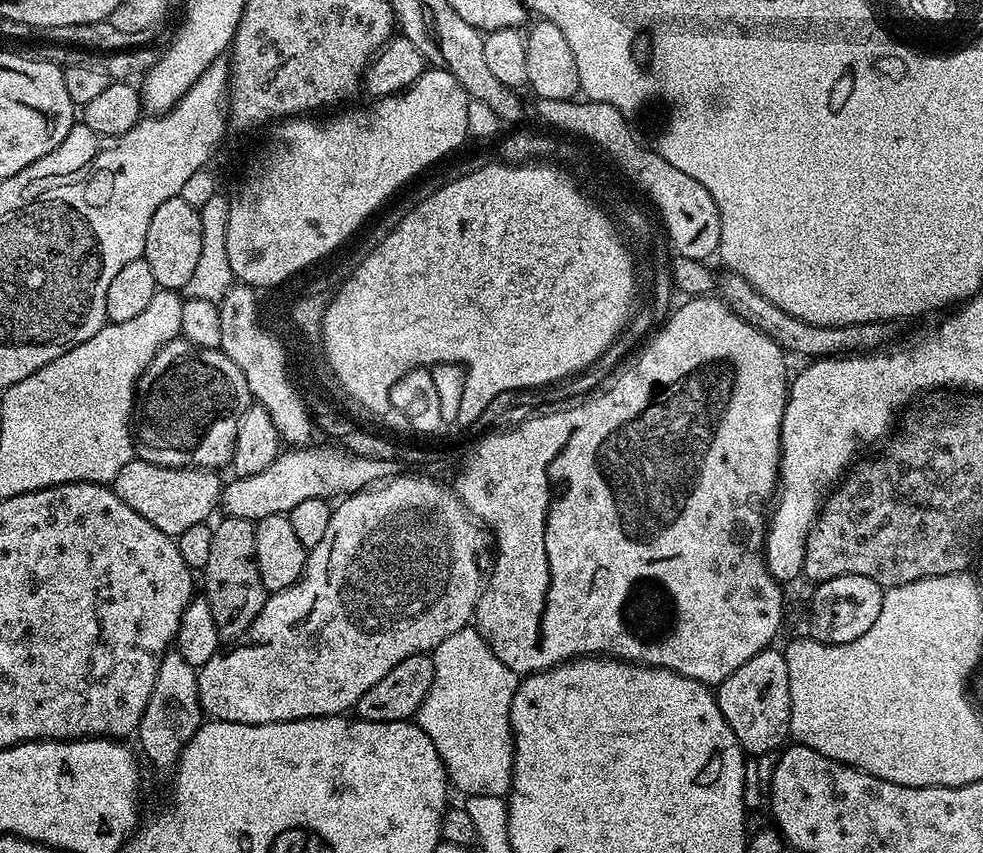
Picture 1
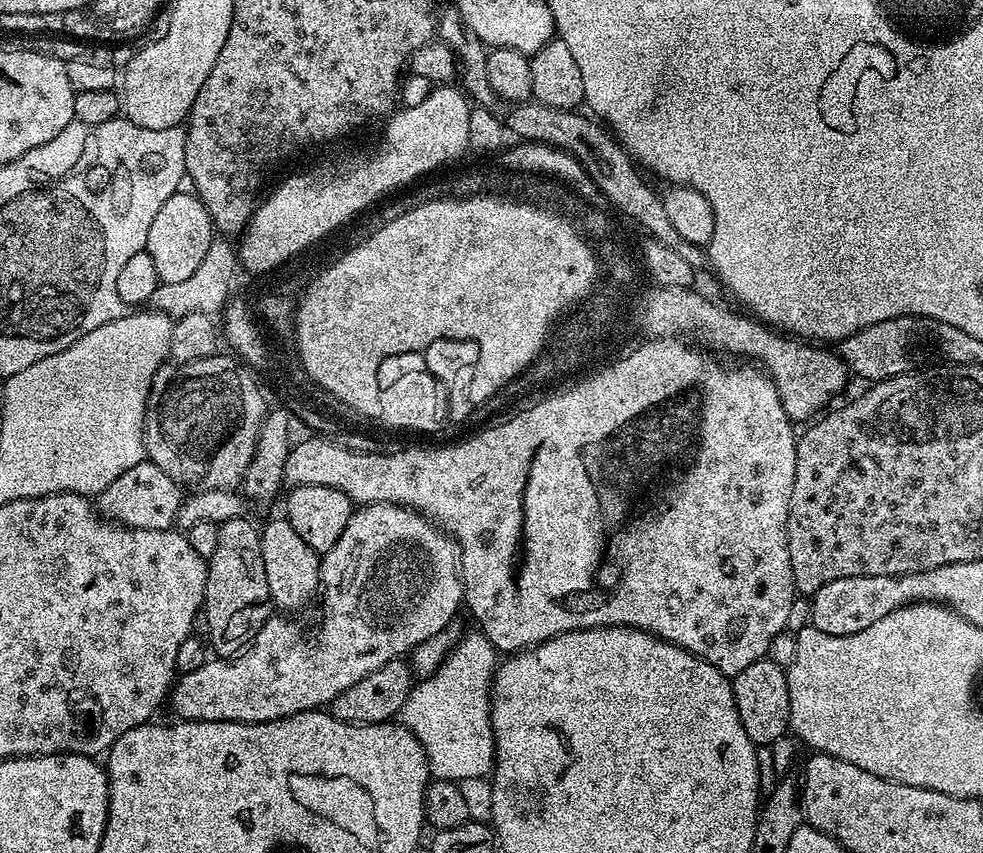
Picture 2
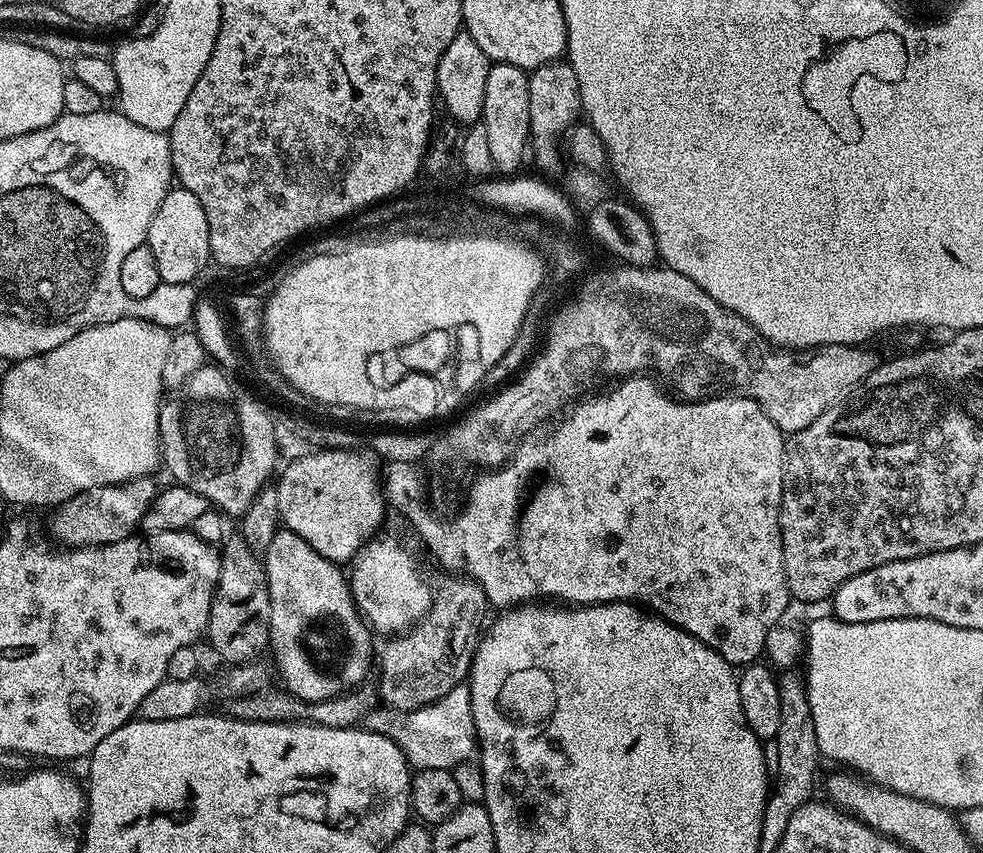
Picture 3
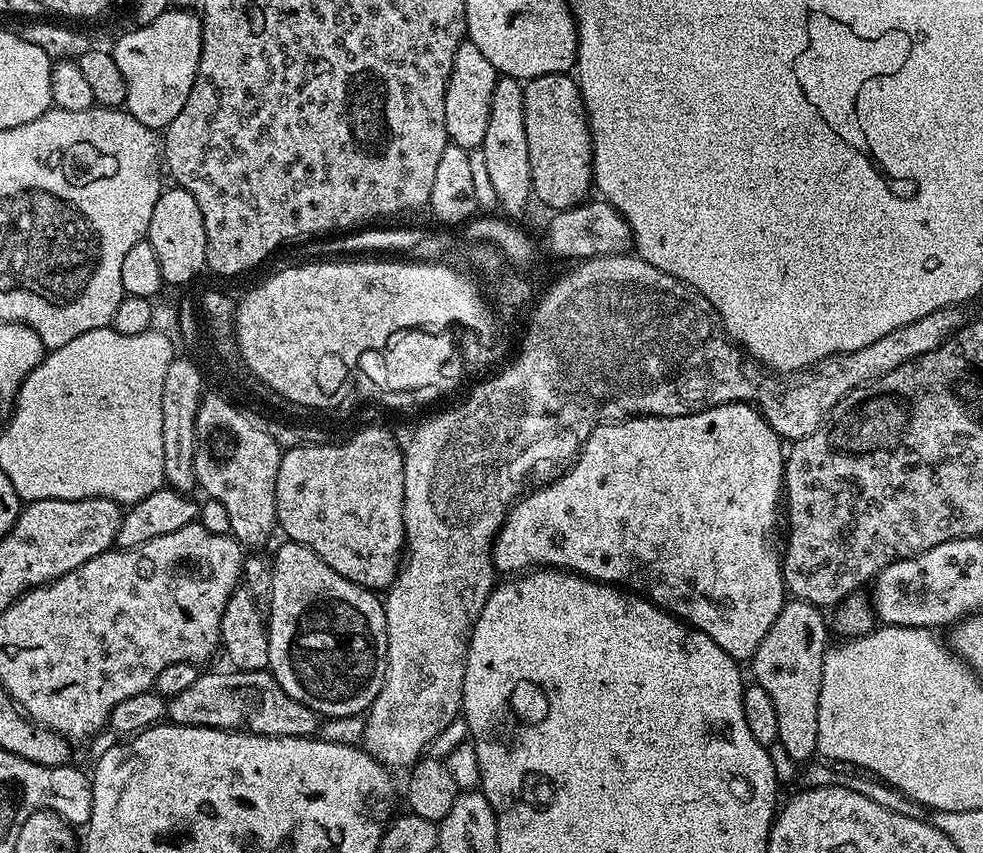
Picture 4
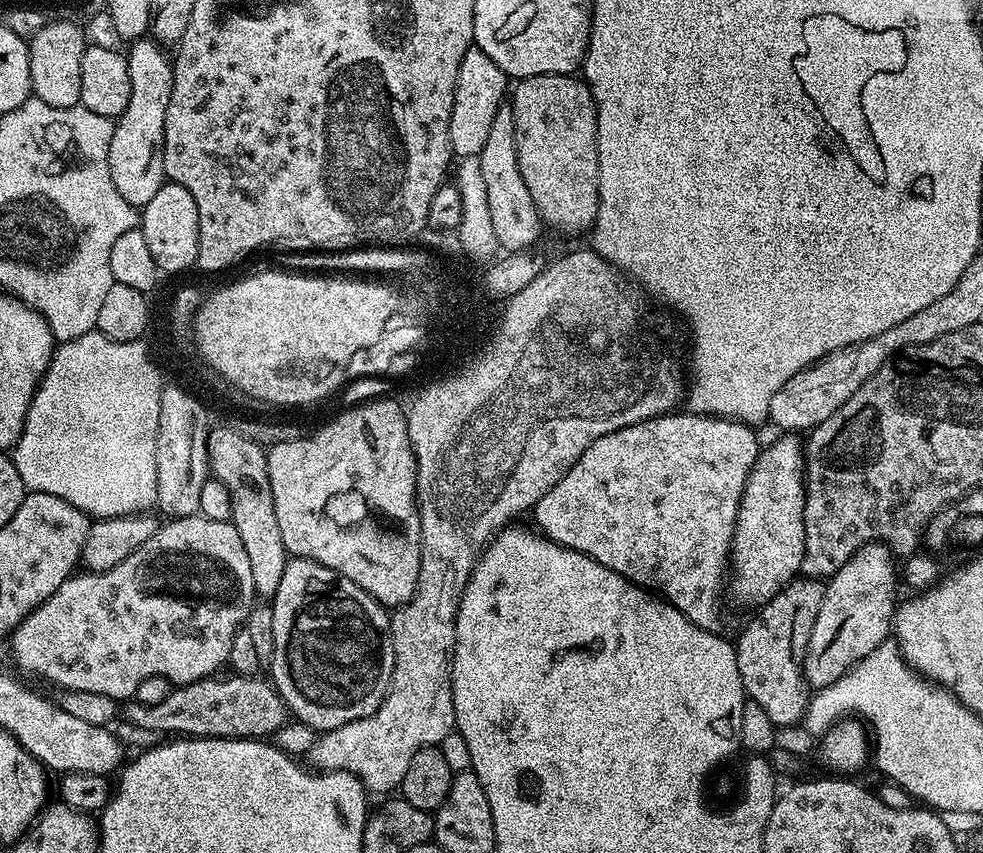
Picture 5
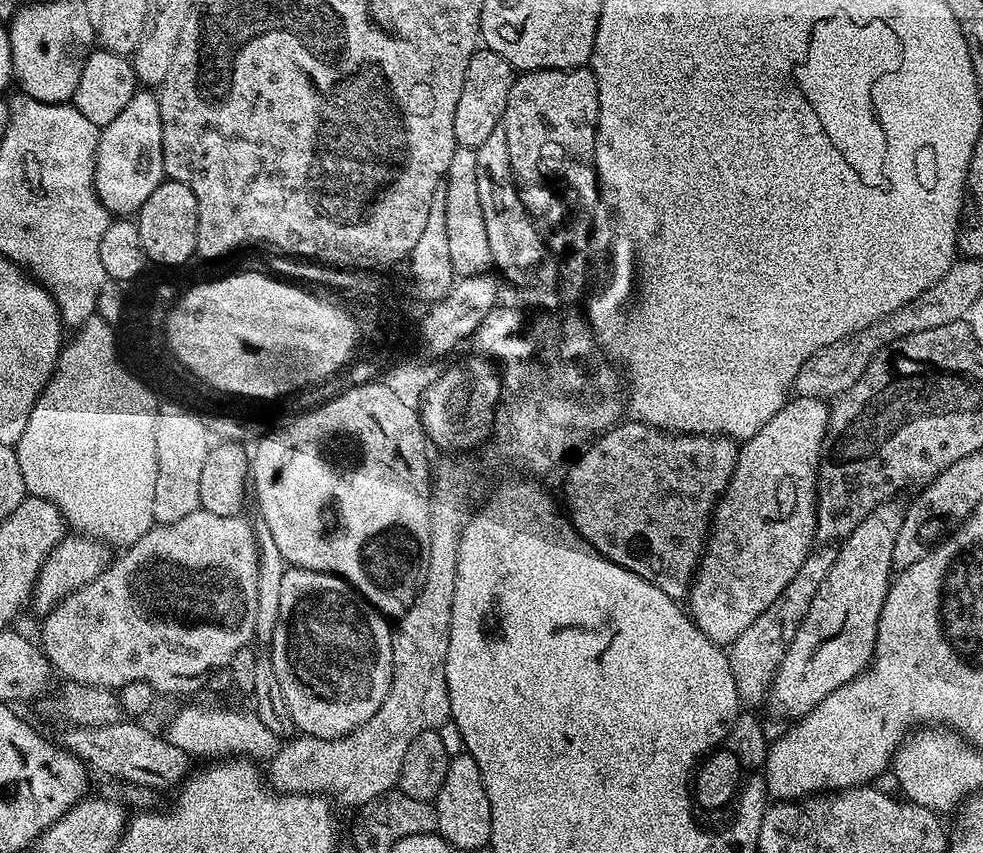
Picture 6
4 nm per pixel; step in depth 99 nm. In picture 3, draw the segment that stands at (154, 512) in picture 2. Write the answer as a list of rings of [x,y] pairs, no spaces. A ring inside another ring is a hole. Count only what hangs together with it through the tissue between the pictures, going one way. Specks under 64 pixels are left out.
[[[143,476],[127,480],[125,484],[107,484],[90,488],[87,492],[78,492],[74,498],[70,498],[65,504],[59,505],[56,517],[52,520],[52,536],[61,540],[61,545],[73,548],[100,548],[103,544],[122,542],[130,535],[133,535],[143,525],[144,515],[150,510],[150,506],[156,500],[158,484],[155,484],[152,476]]]

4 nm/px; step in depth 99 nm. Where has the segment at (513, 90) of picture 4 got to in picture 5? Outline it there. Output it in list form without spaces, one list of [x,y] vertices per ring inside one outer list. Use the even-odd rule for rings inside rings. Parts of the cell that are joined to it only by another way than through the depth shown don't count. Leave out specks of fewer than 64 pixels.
[[[502,106],[498,114],[494,114],[494,122],[490,122],[490,138],[486,138],[486,146],[482,146],[479,158],[483,181],[486,182],[491,225],[499,247],[509,253],[531,249],[535,245],[532,243],[540,236],[542,221],[534,206],[534,198],[530,198],[530,190],[526,190],[526,182],[522,182],[522,174],[518,170],[516,127],[511,107]]]

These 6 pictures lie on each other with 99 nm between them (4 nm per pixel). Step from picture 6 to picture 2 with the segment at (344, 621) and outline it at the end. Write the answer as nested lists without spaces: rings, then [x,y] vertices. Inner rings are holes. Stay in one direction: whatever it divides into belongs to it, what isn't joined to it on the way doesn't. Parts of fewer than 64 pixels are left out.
[[[287,518],[272,520],[263,525],[260,533],[260,549],[262,562],[266,562],[266,582],[270,586],[272,603],[277,609],[300,608],[303,604],[313,603],[320,586],[321,557],[298,534],[294,534],[294,526],[290,526]]]

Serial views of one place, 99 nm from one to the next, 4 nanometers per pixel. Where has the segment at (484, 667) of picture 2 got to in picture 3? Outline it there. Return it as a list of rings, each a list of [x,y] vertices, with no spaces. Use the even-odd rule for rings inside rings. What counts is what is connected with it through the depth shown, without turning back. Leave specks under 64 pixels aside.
[[[467,683],[459,684],[457,688],[450,690],[450,694],[421,708],[401,710],[378,706],[364,716],[362,727],[367,732],[382,734],[395,742],[404,751],[404,757],[413,769],[452,771],[454,782],[458,782],[458,790],[462,790],[465,801],[483,801],[486,782],[479,763],[473,759],[478,752],[478,741],[472,713],[472,695]]]

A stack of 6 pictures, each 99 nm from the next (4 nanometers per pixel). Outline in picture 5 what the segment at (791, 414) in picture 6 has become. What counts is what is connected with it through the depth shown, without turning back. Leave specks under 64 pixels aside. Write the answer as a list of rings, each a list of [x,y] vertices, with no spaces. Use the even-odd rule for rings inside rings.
[[[780,434],[772,445],[765,447],[754,462],[740,499],[736,519],[736,533],[732,539],[730,557],[730,596],[740,604],[765,604],[778,594],[786,584],[801,575],[800,567],[804,557],[804,474],[806,471],[806,448],[796,434]]]

